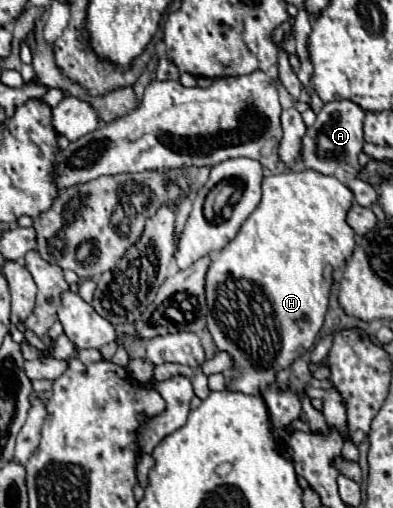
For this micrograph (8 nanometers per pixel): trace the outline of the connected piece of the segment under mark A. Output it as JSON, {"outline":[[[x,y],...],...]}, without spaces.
{"outline":[[[348,99],[326,103],[322,111],[316,115],[316,123],[308,129],[306,137],[302,139],[304,165],[324,175],[332,175],[338,167],[342,167],[350,175],[356,175],[360,169],[358,155],[364,145],[364,135],[362,135],[364,115],[366,113],[362,111],[362,107],[358,107],[354,101],[348,101]]]}

